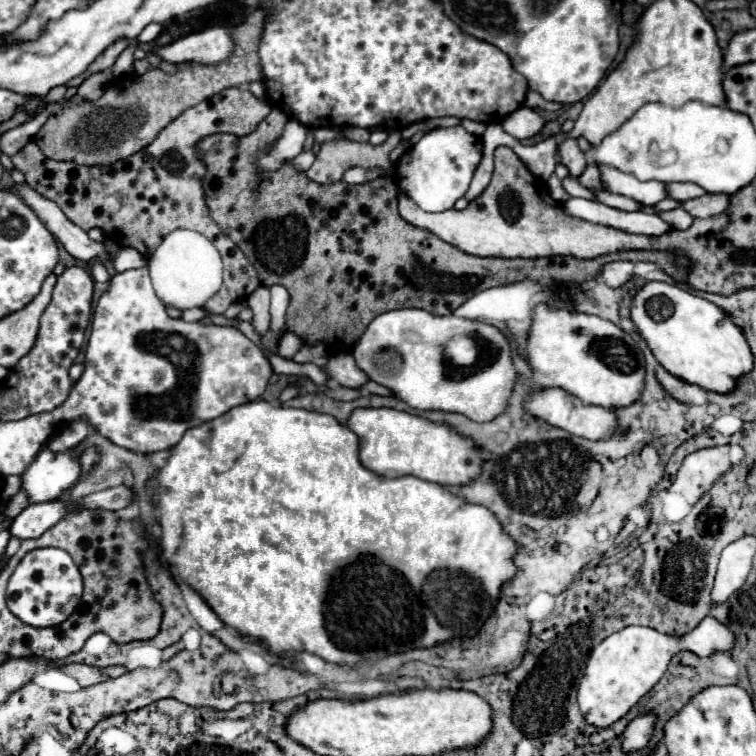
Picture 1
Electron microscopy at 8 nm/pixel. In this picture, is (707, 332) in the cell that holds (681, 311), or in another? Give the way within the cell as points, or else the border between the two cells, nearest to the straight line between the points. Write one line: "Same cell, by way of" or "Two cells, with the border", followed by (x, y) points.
Same cell, by way of (695, 323)

